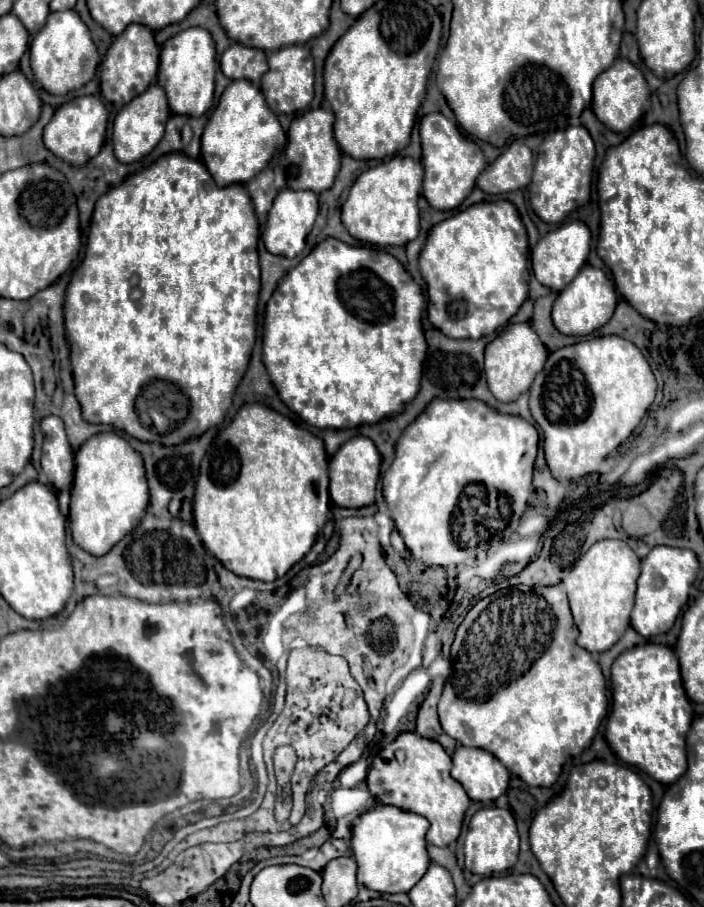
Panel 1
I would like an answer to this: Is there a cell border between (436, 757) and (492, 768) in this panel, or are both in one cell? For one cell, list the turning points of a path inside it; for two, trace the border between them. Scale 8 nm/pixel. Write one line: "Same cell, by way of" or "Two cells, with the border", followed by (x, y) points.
Two cells, with the border (452, 757), (451, 776), (461, 784), (472, 801)

